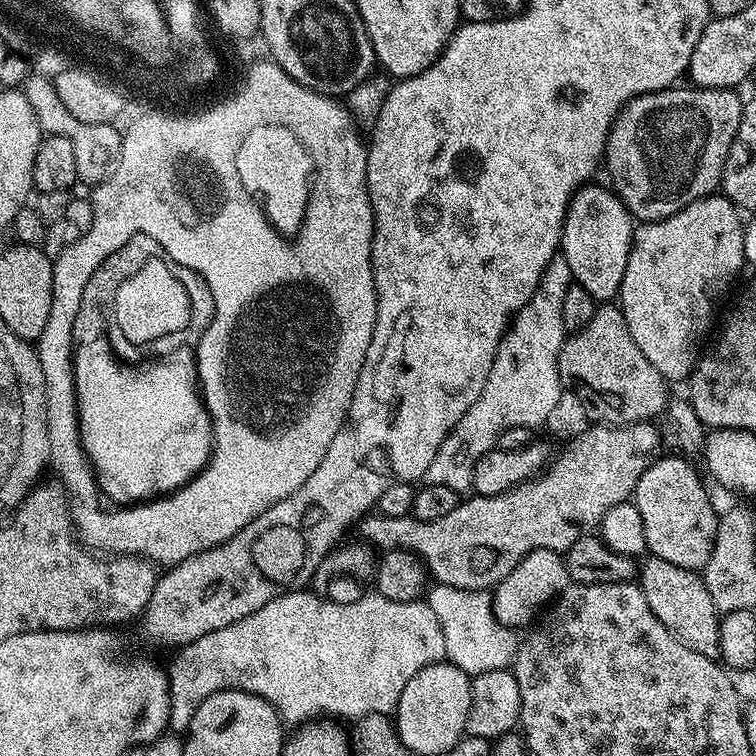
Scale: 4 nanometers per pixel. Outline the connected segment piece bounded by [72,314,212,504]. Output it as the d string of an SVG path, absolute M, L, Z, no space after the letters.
M92 314L87 317L89 332L81 333L78 342L74 346L72 361L76 363L76 380L80 380L80 412L84 412L84 444L88 444L88 449L84 452L92 452L92 459L96 460L96 468L100 468L100 480L104 480L104 487L101 493L109 501L121 504L127 502L130 498L143 497L150 499L152 495L160 496L163 492L174 490L175 487L182 487L184 476L196 468L196 464L201 464L211 450L211 444L208 440L208 428L210 422L204 420L204 412L198 407L196 400L196 391L192 389L192 360L188 352L178 352L176 356L171 356L165 364L156 361L153 368L146 368L144 371L131 371L130 367L121 368L112 360L112 355L108 353L109 343L105 342L98 333L98 321Z

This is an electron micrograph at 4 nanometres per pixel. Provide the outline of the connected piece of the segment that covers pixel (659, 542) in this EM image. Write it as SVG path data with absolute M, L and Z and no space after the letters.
M661 455L645 470L642 478L638 478L634 503L638 506L638 514L642 514L642 526L646 529L648 552L658 558L666 558L666 562L674 562L674 566L700 570L703 569L704 563L708 561L712 553L718 512L717 509L712 509L712 500L708 497L699 474L687 464L689 461L683 455L675 455Z

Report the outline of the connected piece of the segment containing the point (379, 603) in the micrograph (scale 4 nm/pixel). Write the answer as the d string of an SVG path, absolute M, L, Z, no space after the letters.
M312 590L284 592L266 602L262 610L254 610L254 614L238 618L238 622L230 622L230 626L222 626L217 632L183 645L166 670L170 694L169 729L176 734L187 733L188 723L198 706L202 706L210 694L226 690L242 690L262 697L274 706L288 726L303 726L317 718L355 722L366 714L395 713L406 682L410 682L418 670L445 659L442 626L438 626L434 610L430 610L423 599L398 602L379 594L371 595L363 594L350 605L339 605Z

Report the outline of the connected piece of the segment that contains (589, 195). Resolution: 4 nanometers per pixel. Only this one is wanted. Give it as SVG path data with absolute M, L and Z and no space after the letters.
M589 182L568 203L562 226L560 252L570 266L573 281L598 302L612 302L620 295L626 262L632 249L634 217L611 187Z

